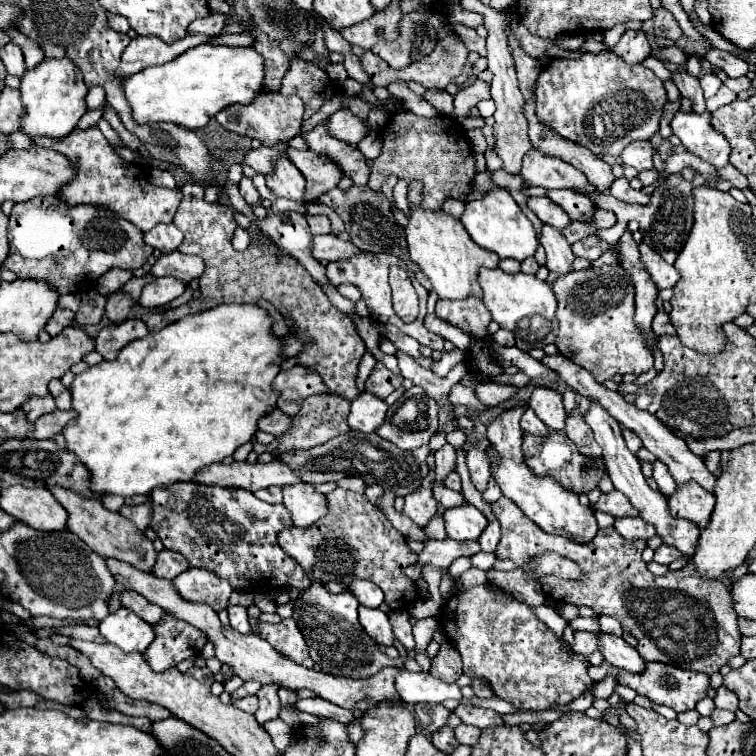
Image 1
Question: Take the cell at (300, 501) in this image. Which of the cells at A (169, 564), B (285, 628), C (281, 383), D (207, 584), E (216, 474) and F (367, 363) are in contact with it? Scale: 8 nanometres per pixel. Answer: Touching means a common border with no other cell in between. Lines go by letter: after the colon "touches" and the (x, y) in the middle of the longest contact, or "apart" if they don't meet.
A: apart
B: apart
C: apart
D: apart
E: touches (291, 484)
F: apart

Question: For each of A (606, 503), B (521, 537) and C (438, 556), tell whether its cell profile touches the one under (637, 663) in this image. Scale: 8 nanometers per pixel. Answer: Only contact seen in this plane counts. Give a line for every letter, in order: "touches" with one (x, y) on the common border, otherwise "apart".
A: apart
B: touches (639, 654)
C: apart

